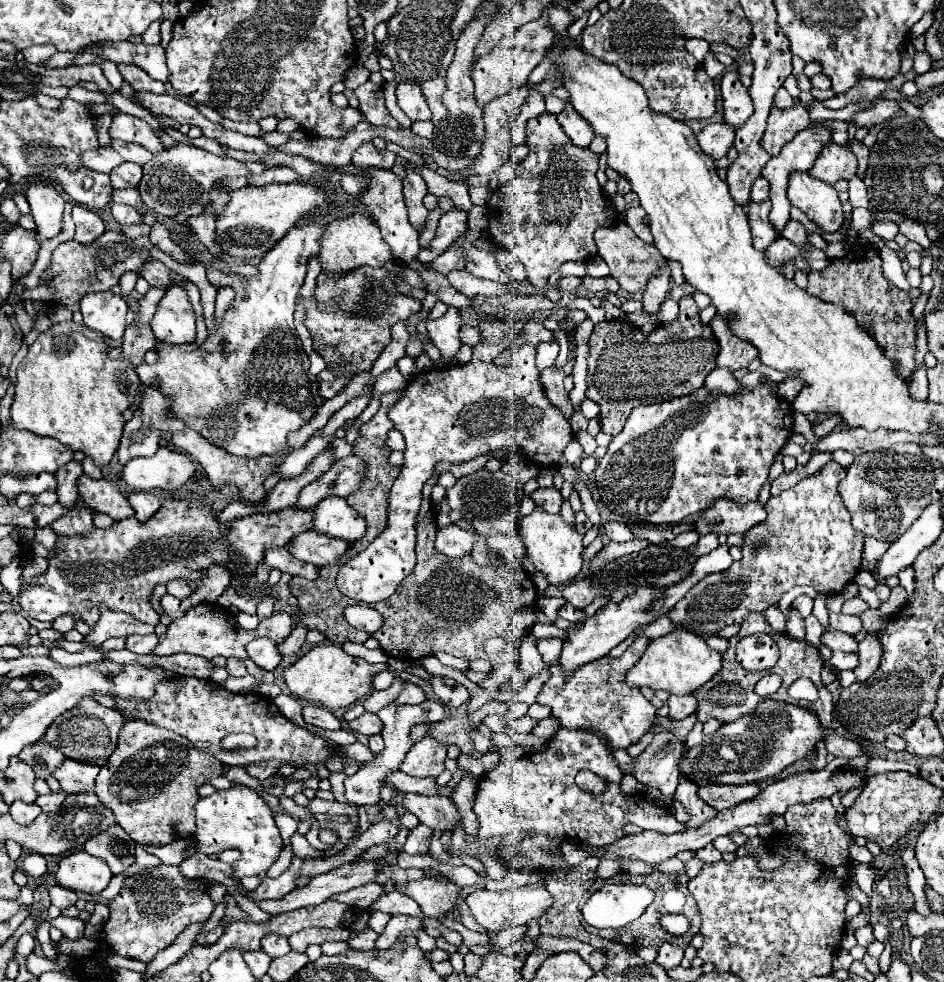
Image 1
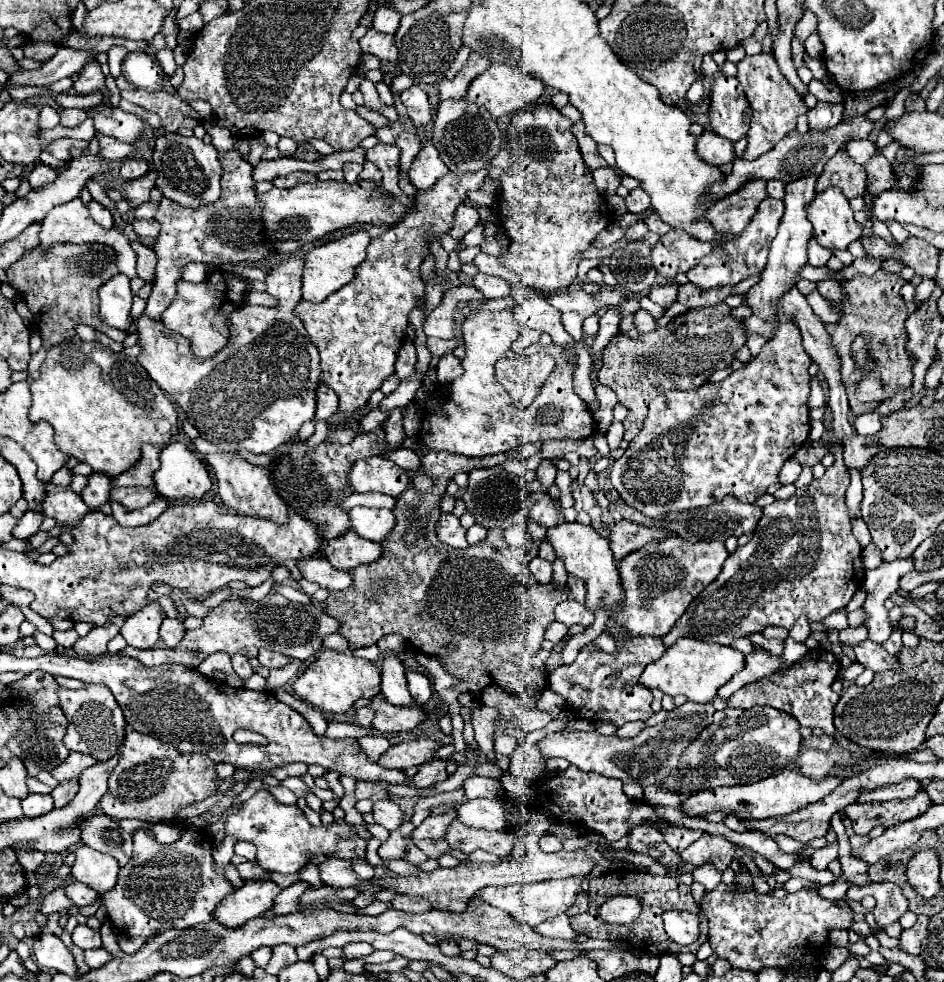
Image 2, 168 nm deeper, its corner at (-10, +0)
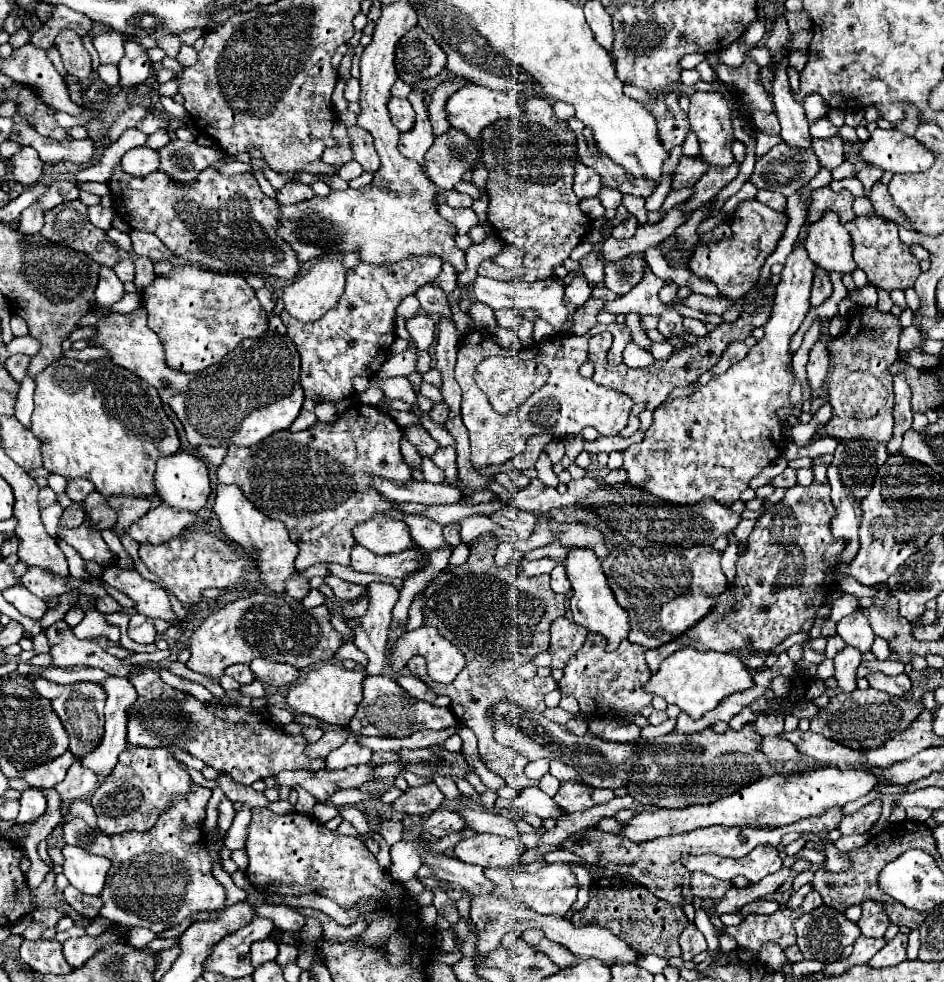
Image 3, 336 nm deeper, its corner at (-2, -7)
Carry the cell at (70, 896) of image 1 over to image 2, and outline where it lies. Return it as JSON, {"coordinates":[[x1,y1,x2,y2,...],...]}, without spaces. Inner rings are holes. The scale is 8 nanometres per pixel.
{"coordinates":[[80,882,68,884,68,886,64,888,64,892,66,892,66,896,68,896,76,906,88,906,88,904,92,904,92,902,98,898,98,894,92,892,92,888,88,888,88,886,80,884]]}

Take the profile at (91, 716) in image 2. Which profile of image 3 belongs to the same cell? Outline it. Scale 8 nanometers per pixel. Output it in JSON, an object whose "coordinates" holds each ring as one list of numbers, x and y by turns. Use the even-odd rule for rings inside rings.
{"coordinates":[[42,677,34,679,34,687,42,697,52,701,52,707,62,719,66,733,70,737,70,751,80,757,90,753,100,743,100,737,104,735,104,701,106,701,104,689,98,683,90,683,90,681,58,685]]}

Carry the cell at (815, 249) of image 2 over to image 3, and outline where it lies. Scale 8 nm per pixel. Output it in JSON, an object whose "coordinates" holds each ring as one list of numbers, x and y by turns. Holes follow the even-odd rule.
{"coordinates":[[816,267,810,305,812,305,812,307,818,307,818,305,822,305,830,295,832,295,832,283,830,283,830,279,828,279,828,273,824,273,824,269]]}

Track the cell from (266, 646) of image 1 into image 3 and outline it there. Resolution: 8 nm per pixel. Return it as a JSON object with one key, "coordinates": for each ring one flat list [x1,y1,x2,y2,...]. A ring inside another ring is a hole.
{"coordinates":[[254,659,250,663,252,673,256,675,258,681,274,687,290,685,300,677,300,671,288,663,270,663,266,659]]}

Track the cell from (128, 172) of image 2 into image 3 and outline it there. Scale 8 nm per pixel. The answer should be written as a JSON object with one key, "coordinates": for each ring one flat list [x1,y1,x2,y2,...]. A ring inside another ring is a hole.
{"coordinates":[[136,147,130,149,124,157,122,157,122,167,128,175,148,175,152,171,156,171,160,165,158,159,158,151,148,149,148,147]]}

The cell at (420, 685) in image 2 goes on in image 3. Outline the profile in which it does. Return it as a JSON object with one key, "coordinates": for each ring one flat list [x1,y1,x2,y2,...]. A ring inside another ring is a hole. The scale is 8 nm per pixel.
{"coordinates":[[406,675,406,677,398,677,398,683,416,699,420,701,434,701,436,699,436,693,418,677,414,675]]}

